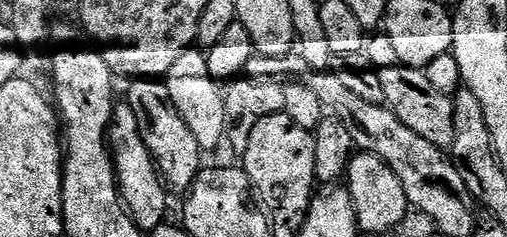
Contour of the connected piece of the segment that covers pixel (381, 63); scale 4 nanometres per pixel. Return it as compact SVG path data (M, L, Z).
M374 35L369 38L368 56L373 65L381 67L378 74L380 84L384 87L384 105L391 109L409 130L416 131L421 138L443 151L449 150L456 139L453 96L436 91L436 87L428 83L423 70L410 69L406 65L398 64L398 56L392 51L392 43L385 35Z

